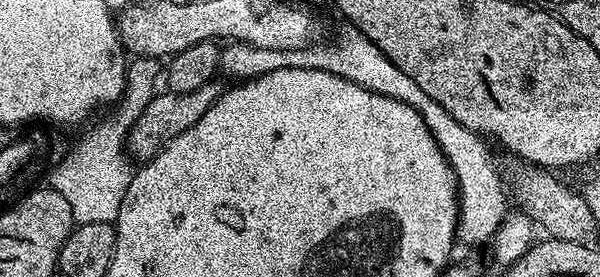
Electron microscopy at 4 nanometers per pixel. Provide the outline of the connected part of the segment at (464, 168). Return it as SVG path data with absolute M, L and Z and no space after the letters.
M347 22L341 25L336 37L329 44L320 42L313 47L298 50L270 50L249 44L229 43L220 54L220 72L243 82L283 68L326 70L338 78L346 78L366 90L377 92L386 98L394 98L418 110L422 122L426 122L430 134L434 134L434 142L438 142L442 154L450 162L456 175L456 187L460 197L460 215L456 217L457 241L461 245L472 244L468 246L487 245L509 211L509 197L506 195L506 184L500 181L500 172L496 169L492 152L484 145L487 144L485 137L462 126L462 122L458 122L454 114L446 114L446 110L442 110L442 106L438 106L434 98L430 98L420 89L414 78L409 78L403 70L398 70L398 66L394 66L394 62L390 62L390 58L386 58L386 54L382 54L382 50L378 50L378 46L374 46L374 42L366 38L366 34L362 34L362 30Z

